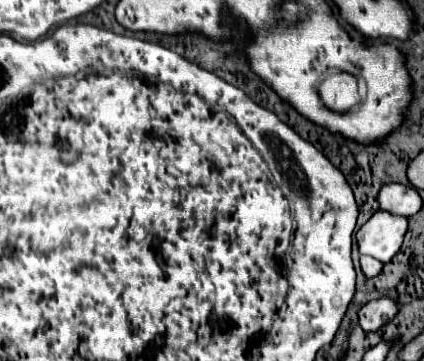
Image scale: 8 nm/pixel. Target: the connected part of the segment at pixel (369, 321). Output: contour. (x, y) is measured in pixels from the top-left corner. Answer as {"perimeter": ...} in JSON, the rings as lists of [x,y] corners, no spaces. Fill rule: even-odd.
{"perimeter":[[[379,297],[369,303],[365,303],[359,311],[359,325],[365,331],[379,331],[383,325],[387,325],[399,311],[399,301],[393,297]]]}

